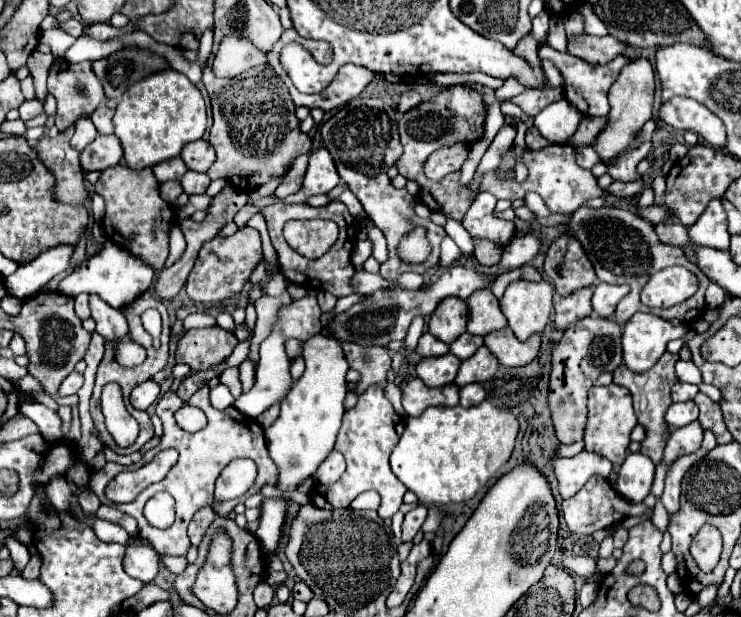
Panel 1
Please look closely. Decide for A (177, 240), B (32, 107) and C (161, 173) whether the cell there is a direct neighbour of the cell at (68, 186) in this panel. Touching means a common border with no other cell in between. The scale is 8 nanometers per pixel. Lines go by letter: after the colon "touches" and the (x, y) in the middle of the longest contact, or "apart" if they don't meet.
A: apart
B: apart
C: apart

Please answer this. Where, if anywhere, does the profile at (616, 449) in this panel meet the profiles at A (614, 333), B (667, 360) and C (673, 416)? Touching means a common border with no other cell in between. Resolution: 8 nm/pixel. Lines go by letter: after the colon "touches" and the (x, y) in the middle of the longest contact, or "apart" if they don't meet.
A: touches (587, 412)
B: touches (631, 399)
C: apart

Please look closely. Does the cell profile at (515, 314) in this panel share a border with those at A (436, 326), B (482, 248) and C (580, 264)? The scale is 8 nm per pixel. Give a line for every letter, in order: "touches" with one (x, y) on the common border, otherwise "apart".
A: apart
B: apart
C: touches (553, 287)

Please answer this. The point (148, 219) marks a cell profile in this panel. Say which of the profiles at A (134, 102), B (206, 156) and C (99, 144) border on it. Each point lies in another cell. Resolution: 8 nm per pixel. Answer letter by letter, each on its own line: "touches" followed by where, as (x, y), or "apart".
A: touches (134, 169)
B: apart
C: touches (112, 166)

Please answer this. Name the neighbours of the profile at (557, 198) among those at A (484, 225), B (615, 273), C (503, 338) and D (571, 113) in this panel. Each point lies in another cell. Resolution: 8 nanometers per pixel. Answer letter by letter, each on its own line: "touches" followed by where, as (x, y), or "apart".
A: touches (489, 192)
B: touches (575, 210)
C: apart
D: touches (558, 144)

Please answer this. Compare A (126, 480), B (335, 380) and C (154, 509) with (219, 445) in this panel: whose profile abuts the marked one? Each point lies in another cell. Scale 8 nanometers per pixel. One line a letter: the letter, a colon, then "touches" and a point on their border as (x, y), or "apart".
A: touches (154, 482)
B: touches (270, 457)
C: touches (174, 510)

